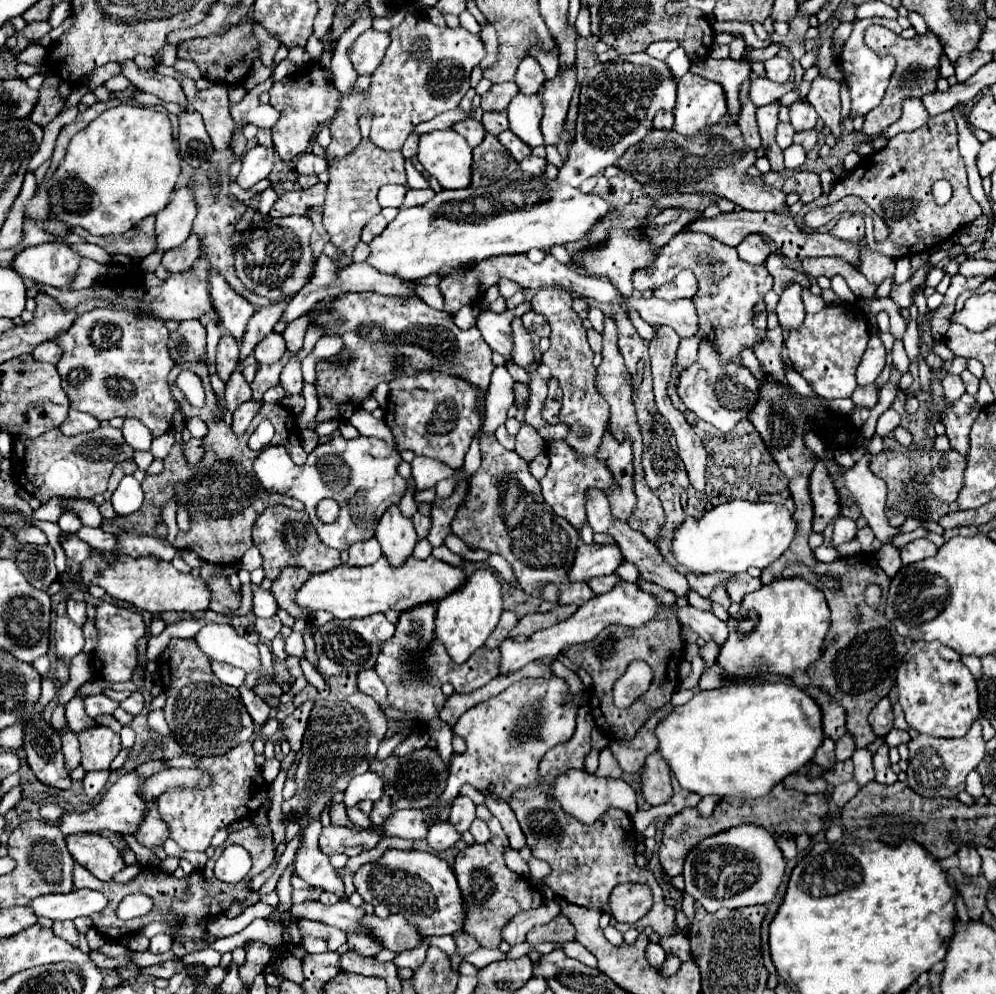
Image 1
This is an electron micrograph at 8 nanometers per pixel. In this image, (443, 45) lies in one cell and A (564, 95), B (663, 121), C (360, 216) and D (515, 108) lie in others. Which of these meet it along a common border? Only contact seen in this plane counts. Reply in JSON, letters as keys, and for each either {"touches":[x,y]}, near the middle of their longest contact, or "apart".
{"A":"apart","B":"apart","C":{"touches":[383,148]},"D":"apart"}

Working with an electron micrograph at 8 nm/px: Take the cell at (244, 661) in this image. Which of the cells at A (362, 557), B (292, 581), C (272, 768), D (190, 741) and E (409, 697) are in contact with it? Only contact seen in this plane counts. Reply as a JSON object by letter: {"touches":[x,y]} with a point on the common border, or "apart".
{"A":"apart","B":"apart","C":"apart","D":{"touches":[200,650]},"E":"apart"}

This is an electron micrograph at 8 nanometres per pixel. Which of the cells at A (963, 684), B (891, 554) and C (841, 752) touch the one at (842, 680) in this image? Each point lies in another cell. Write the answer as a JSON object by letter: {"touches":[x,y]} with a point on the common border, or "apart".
{"A":{"touches":[900,664]},"B":{"touches":[881,567]},"C":{"touches":[852,739]}}

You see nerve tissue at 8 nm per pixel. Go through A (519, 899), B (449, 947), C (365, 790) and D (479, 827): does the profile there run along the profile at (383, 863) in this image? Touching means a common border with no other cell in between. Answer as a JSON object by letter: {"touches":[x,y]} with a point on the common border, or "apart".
{"A":{"touches":[460,896]},"B":{"touches":[441,934]},"C":"apart","D":"apart"}

